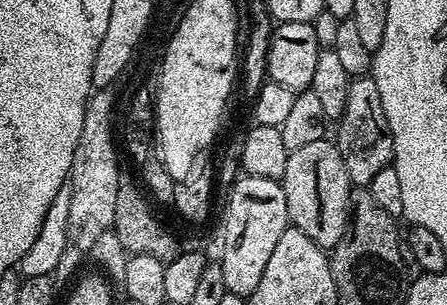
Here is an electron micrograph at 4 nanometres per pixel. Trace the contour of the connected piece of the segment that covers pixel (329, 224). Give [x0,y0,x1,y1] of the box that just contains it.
[279,137,355,249]

